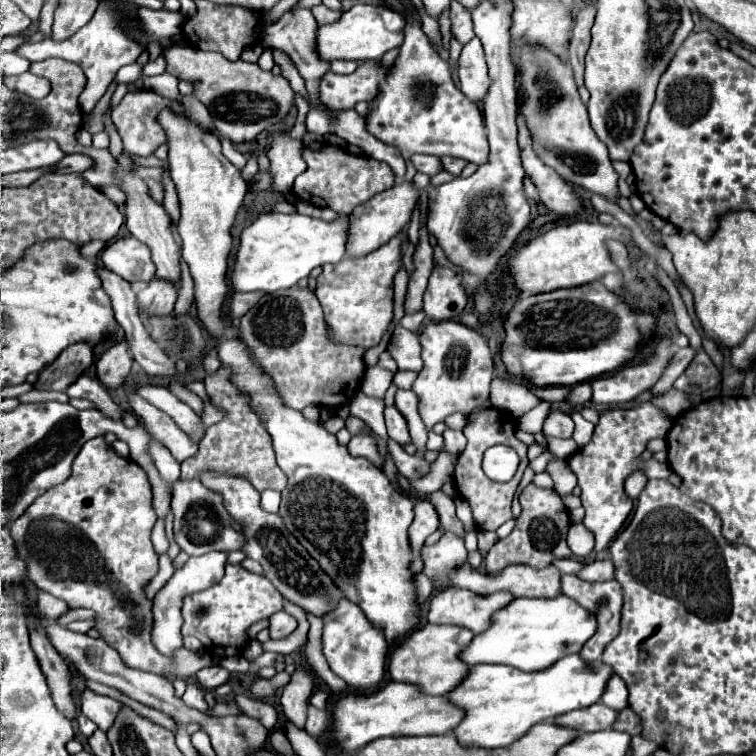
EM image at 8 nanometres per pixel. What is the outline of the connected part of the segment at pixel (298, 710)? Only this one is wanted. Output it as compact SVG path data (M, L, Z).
M301 668L291 674L289 684L283 688L283 694L281 694L283 714L297 728L303 728L305 724L305 712L307 712L311 688L313 688L313 678Z

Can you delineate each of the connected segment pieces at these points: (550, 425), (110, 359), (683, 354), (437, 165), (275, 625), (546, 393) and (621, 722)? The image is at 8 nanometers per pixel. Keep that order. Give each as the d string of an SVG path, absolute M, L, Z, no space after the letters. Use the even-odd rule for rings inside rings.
M553 412L553 414L549 414L545 418L543 434L557 436L557 438L571 438L571 434L573 434L573 420L569 418L569 414Z
M117 342L115 346L111 346L111 348L97 360L97 376L99 376L99 380L101 380L107 388L119 388L119 386L125 382L127 374L131 372L131 366L133 366L133 358L129 356L129 346L127 346L127 342Z
M691 346L677 350L675 356L673 356L673 362L671 362L671 366L669 366L669 370L665 370L661 382L657 382L657 386L655 386L651 392L653 392L653 394L663 394L665 390L669 390L669 388L673 386L673 382L683 374L683 370L691 364L691 360L695 358L695 354L697 354L697 352L695 352L695 348L691 348Z
M413 154L411 162L413 162L415 170L419 170L419 172L423 172L427 176L435 176L435 174L439 174L443 170L441 158L431 156L431 154Z
M277 612L269 618L269 636L273 640L279 640L279 638L287 638L293 630L297 628L297 620L287 614L287 612Z
M529 386L529 388L533 390L533 394L537 394L541 400L547 400L547 402L561 402L571 392L571 388L535 388L535 386Z
M625 708L625 710L619 712L619 716L617 716L617 720L613 722L611 728L621 730L621 732L627 732L629 736L635 736L635 734L641 732L641 726L637 728L637 724L639 724L639 718L633 714L631 708Z

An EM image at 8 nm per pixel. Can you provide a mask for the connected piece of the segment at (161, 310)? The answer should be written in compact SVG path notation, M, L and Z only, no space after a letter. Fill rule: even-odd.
M153 278L145 290L137 294L139 312L145 316L155 314L169 314L173 312L173 306L177 302L177 286L171 280L165 278Z

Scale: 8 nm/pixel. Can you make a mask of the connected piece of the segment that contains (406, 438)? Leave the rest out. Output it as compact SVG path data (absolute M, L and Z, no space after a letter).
M395 406L385 408L385 422L387 422L387 434L391 440L395 440L399 446L411 444L411 436L407 430L407 422L401 416L401 412Z

